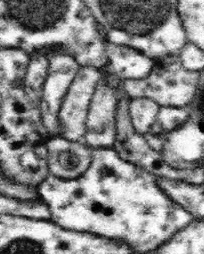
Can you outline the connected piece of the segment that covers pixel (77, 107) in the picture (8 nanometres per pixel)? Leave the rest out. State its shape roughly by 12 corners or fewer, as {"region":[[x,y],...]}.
{"region":[[77,69],[64,95],[60,136],[83,142],[99,70]]}

